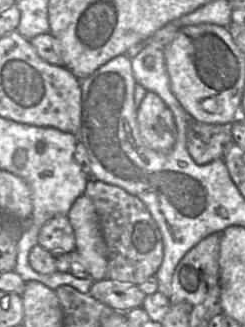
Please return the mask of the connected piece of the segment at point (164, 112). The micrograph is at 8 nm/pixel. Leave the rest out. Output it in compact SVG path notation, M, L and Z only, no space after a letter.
M147 91L136 112L139 133L150 149L170 151L177 138L173 114L165 102L154 92Z

